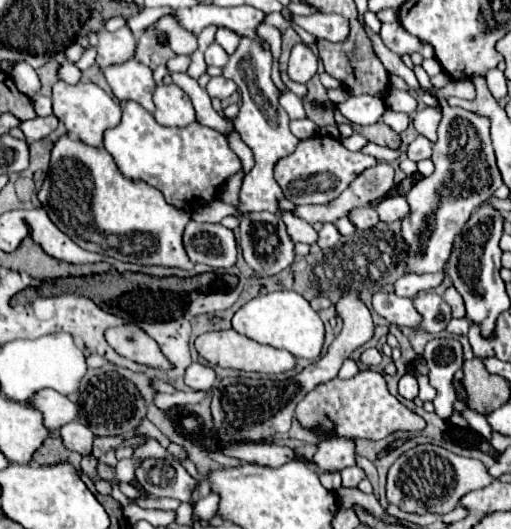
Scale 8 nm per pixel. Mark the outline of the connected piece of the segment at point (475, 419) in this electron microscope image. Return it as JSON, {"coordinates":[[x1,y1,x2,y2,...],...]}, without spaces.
{"coordinates":[[457,400,453,406,455,406,455,410,469,422,469,426,471,426,475,432,479,432,479,434,481,434,483,438,487,438,487,440,491,438,493,430,491,430,491,426,487,424,487,420,485,420,483,414,479,414,479,412,475,412,475,410,471,410,471,408,467,408,463,400]]}

